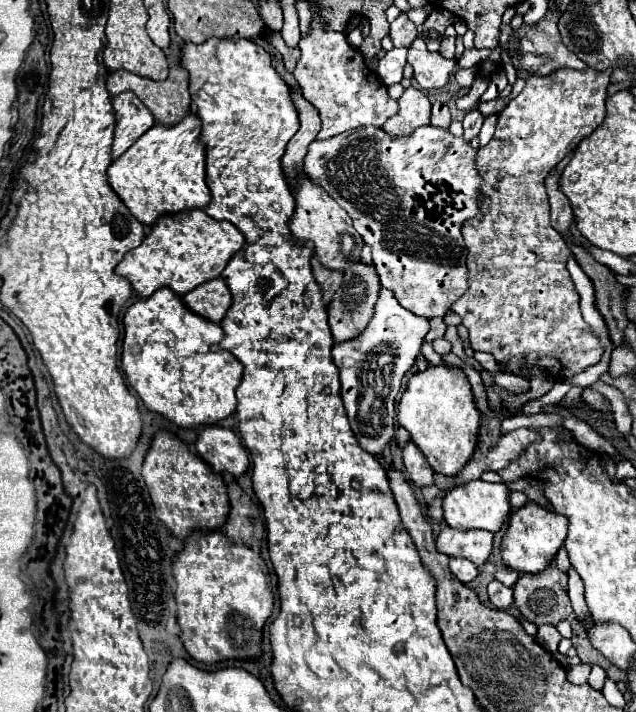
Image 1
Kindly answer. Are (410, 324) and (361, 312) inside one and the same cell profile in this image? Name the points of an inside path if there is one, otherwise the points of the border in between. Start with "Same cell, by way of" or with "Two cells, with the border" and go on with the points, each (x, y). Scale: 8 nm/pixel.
Two cells, with the border (334, 343), (353, 341), (353, 338), (358, 338), (358, 335), (365, 331), (365, 328), (369, 326), (370, 319), (373, 318), (374, 307), (382, 287)

